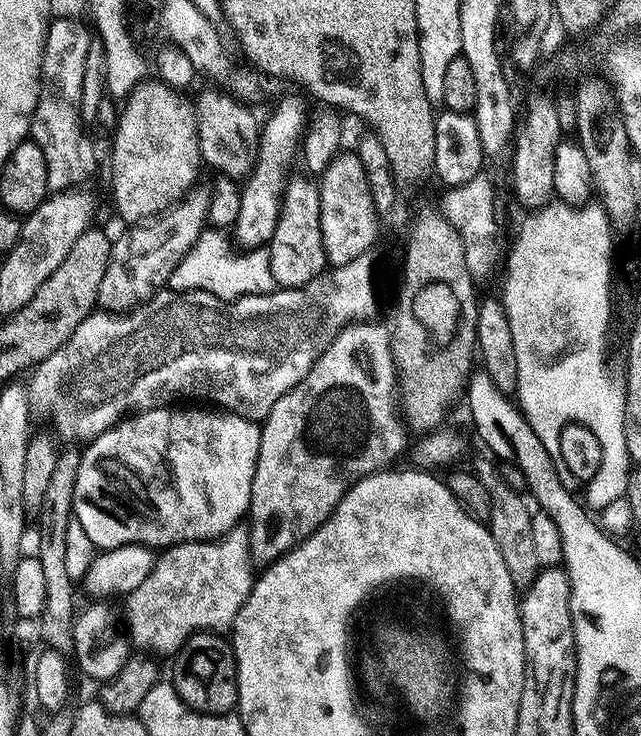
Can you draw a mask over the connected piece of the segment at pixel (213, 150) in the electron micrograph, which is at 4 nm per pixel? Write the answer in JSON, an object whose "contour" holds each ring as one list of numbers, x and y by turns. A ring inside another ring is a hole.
{"contour":[[204,92,195,97,196,121,198,122,198,146,200,159,213,168,213,173,228,176,237,182,252,175,256,155,260,149,261,121,251,112,247,103,225,92]]}

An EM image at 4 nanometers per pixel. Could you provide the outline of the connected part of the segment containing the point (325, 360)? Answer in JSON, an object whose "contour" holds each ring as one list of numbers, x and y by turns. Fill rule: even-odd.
{"contour":[[361,322,358,324,350,324,341,330,338,338,334,338,334,342,330,342,330,346,318,358,318,362,314,362,314,366,310,370,310,374,306,374,306,378,302,378,302,382,298,382,298,386,294,386,294,390,290,390,286,394,282,394,282,398,278,398,278,402,274,402,274,406,269,410,268,415,262,421,260,430,260,445,258,446,258,462,254,470,254,482,252,483,252,493,250,494,250,502,246,513,246,527,248,530,248,555,253,565,267,566,279,560,285,552,289,552,296,547,308,533,314,531,317,526,315,519,304,521,304,516,300,512,304,512,307,508,312,508,316,504,316,491,320,488,320,513,321,517,326,517,333,512,338,506,338,502,342,502,342,498,353,486,358,483,364,476,371,476,373,472,383,469,387,460,392,460,404,448,404,432,405,425,402,423,401,417,398,415,398,381,396,378,396,363,392,361,392,341,390,332,387,327,384,328,377,322]]}

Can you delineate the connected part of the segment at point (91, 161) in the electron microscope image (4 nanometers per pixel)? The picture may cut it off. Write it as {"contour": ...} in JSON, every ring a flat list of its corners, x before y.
{"contour":[[57,17,49,23,47,38,44,40,40,92,32,115,29,135,46,159,48,189,52,192,65,192,82,186,84,185,82,183,88,181,96,170,96,152,86,136,84,121,80,117,83,71,86,70,87,51,92,40,91,29,89,27,87,29,82,23,84,22,78,18]]}

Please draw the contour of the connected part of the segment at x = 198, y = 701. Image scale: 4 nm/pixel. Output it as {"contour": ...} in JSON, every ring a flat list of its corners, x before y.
{"contour":[[196,632,190,637,180,651,175,653,176,665,172,668,170,683,176,687,180,701,187,704,193,712,202,712,206,716,223,716,231,713,236,708,236,653,233,652,231,643,223,635,215,632]]}

